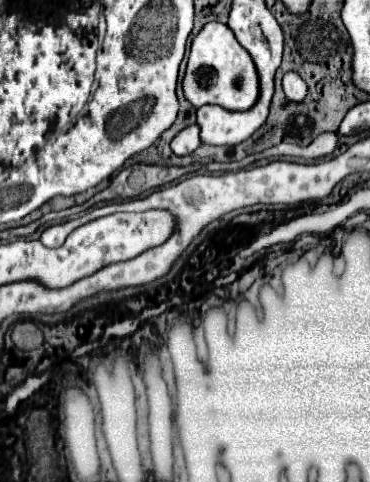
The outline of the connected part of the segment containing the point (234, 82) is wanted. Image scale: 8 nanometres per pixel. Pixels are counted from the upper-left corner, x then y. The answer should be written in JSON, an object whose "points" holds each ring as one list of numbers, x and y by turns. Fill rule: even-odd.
{"points":[[209,22,193,38,187,72,183,78,185,98,201,108,205,104,219,104,227,110,249,110,259,96,259,76,249,52,241,48,229,26,221,22]]}

